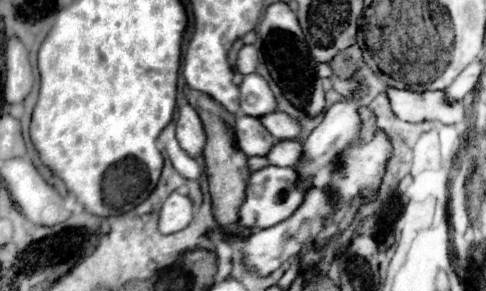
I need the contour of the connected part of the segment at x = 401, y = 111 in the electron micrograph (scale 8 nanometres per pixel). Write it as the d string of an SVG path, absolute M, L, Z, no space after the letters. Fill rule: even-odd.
M388 88L388 100L394 114L406 122L438 120L442 124L464 120L464 104L446 100L444 92L412 92Z

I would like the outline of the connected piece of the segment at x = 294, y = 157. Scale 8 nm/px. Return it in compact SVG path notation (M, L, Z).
M280 140L270 148L266 160L274 166L294 166L300 158L300 152L302 144L298 140Z

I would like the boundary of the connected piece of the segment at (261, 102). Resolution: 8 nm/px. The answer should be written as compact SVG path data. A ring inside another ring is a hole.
M256 72L244 76L240 84L240 110L254 118L276 110L276 100L268 88L268 82Z

